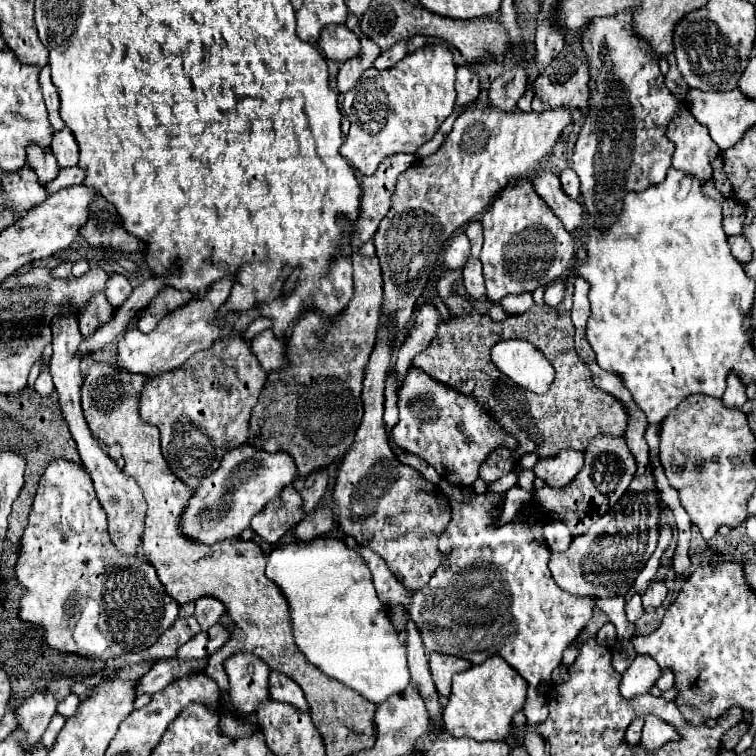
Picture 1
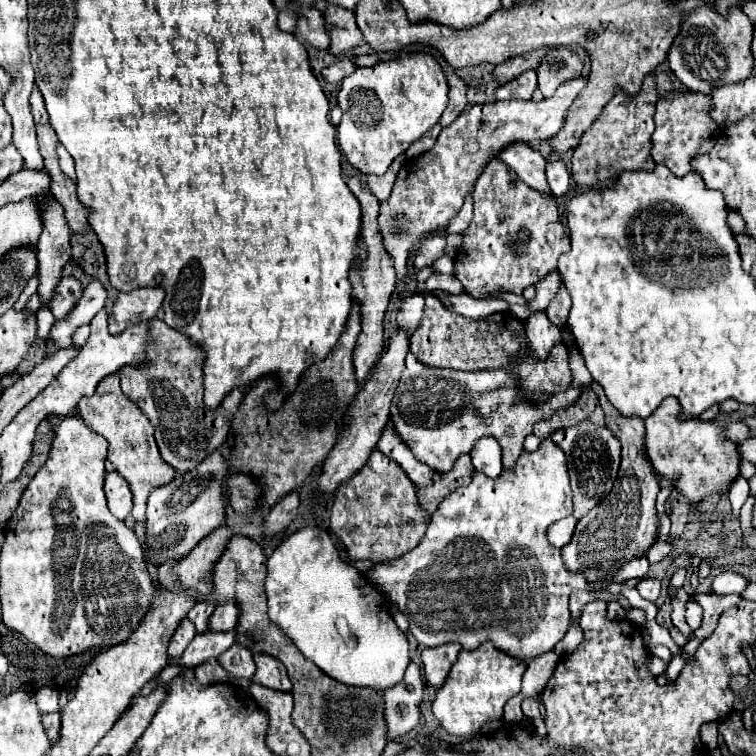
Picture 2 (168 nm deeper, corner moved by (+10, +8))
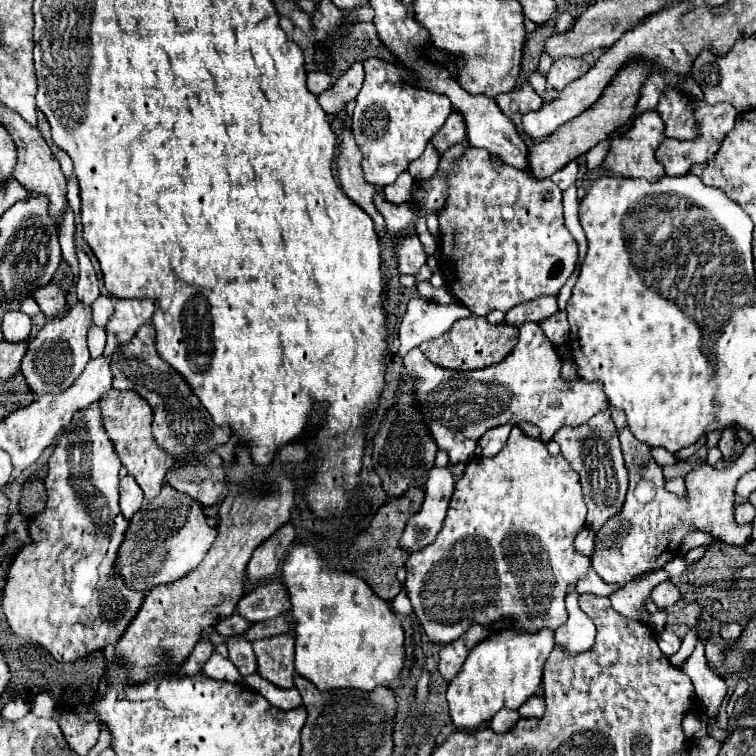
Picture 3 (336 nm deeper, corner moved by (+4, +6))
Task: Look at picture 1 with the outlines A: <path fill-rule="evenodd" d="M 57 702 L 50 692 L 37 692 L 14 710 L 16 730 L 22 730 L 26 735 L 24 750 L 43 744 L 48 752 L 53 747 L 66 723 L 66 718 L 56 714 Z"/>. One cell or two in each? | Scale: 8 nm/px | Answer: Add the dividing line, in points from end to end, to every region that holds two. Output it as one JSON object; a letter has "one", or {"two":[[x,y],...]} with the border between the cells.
{"A":{"two":[[55,713],[43,731],[41,743]]}}

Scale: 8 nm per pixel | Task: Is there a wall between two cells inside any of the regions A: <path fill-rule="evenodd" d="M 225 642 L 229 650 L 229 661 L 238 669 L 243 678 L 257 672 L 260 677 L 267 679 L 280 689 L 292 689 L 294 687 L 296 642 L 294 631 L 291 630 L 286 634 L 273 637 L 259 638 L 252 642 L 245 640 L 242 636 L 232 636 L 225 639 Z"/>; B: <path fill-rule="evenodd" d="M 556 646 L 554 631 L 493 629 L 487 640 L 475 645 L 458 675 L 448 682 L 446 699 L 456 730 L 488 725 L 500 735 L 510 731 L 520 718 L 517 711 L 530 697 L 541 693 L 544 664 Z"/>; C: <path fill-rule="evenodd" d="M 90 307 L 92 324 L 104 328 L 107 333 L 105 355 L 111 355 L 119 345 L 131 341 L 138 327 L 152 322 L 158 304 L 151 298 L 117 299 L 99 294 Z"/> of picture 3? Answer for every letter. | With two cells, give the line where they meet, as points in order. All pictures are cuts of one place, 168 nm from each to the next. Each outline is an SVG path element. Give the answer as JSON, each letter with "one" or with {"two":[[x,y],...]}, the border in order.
{"A":{"two":[[252,642],[255,657],[257,671]]},"B":{"two":[[516,710],[503,706],[491,718],[488,724]]},"C":{"two":[[114,298],[113,309],[104,328]]}}

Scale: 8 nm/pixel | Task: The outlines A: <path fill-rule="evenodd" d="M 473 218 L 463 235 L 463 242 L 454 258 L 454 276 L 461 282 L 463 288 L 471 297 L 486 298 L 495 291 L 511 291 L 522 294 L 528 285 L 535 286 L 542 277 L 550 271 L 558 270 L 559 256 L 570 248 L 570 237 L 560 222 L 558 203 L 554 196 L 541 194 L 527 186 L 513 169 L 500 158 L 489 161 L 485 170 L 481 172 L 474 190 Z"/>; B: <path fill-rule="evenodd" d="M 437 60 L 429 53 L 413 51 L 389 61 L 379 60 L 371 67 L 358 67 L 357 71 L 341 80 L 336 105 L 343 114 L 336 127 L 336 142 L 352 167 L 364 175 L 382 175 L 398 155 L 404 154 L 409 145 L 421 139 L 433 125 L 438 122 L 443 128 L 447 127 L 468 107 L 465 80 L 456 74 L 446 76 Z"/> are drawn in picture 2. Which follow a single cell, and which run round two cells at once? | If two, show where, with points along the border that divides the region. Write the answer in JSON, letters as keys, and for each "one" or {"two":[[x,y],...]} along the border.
{"A":"one","B":{"two":[[446,76],[448,84],[447,103],[440,114],[438,122]]}}

